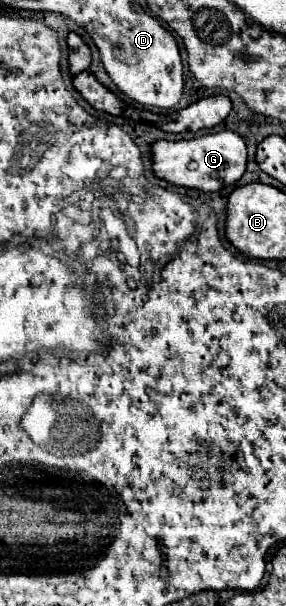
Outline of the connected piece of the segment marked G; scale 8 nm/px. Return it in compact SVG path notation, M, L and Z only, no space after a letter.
M223 130L217 134L207 134L193 140L157 140L153 144L153 172L177 186L195 188L201 192L221 190L225 184L235 184L247 166L247 146L237 132Z

